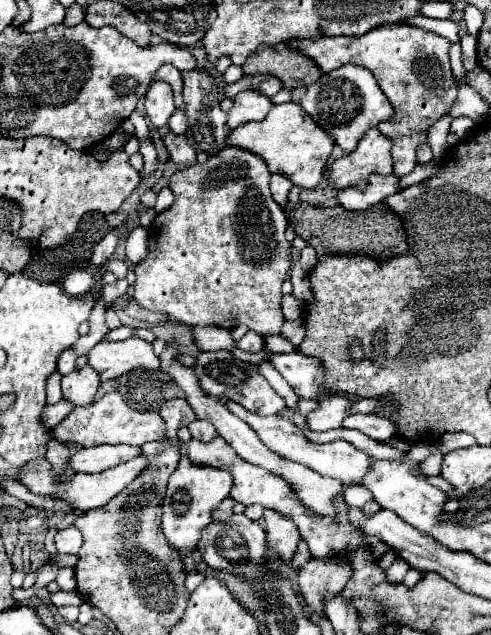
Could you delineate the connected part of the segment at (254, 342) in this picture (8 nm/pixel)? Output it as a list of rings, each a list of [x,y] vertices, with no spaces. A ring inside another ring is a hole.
[[[247,332],[239,342],[237,346],[241,350],[247,350],[247,352],[259,352],[263,350],[263,338],[259,334],[253,334],[253,332]]]

